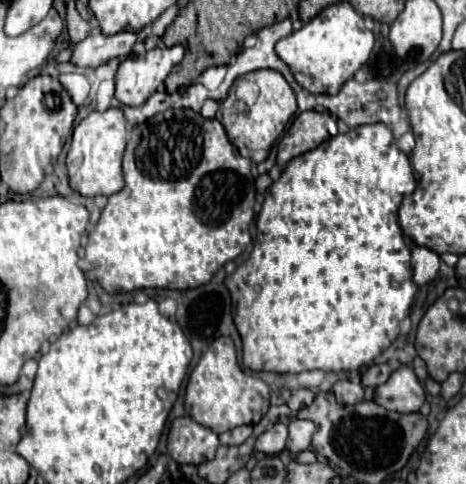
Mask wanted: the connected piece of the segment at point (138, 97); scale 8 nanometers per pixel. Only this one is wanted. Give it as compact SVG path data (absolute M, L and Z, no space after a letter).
M171 46L171 48L153 48L145 54L131 54L119 64L119 70L115 74L117 92L115 98L125 106L141 106L153 92L165 91L165 79L175 64L183 60L183 46Z

